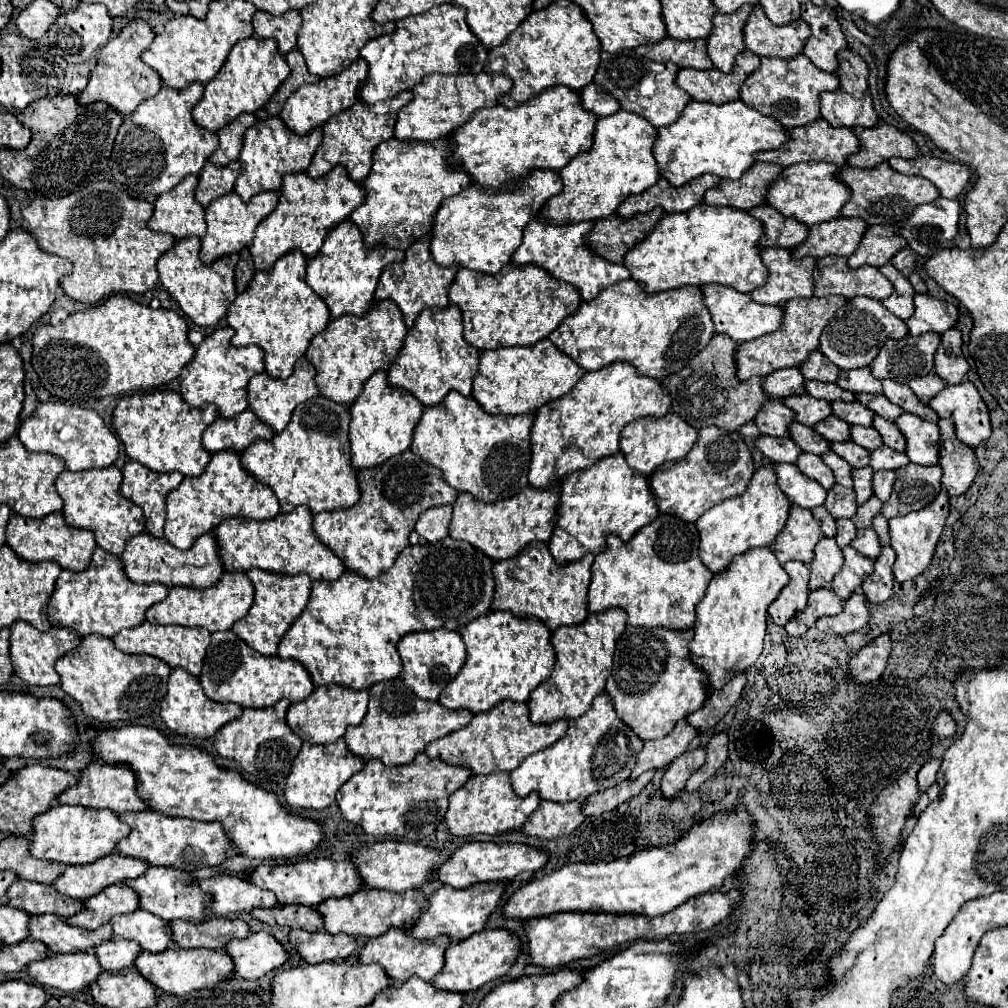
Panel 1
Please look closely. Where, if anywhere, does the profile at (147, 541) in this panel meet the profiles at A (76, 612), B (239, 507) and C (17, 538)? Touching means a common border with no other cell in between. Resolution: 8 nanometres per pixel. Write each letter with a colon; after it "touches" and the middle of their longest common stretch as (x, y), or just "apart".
A: touches (139, 582)
B: touches (190, 547)
C: apart

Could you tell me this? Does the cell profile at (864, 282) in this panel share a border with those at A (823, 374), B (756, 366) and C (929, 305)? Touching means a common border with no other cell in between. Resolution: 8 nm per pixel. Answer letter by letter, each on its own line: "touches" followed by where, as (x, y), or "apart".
A: apart
B: touches (831, 295)
C: apart

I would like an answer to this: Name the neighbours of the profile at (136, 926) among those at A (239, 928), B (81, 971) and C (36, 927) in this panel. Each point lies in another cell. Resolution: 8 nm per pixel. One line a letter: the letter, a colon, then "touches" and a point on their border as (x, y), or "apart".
A: touches (171, 932)
B: apart
C: touches (112, 929)

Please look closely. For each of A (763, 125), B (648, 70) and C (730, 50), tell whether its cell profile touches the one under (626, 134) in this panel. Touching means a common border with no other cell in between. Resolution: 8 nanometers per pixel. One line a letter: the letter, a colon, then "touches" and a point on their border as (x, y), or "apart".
A: touches (653, 156)
B: touches (640, 116)
C: apart

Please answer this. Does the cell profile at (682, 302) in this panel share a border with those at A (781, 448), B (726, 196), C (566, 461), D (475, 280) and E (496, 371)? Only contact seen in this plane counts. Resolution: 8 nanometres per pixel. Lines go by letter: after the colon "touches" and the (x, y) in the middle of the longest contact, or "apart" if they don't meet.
A: apart
B: apart
C: touches (628, 364)
D: touches (564, 319)
E: touches (566, 355)

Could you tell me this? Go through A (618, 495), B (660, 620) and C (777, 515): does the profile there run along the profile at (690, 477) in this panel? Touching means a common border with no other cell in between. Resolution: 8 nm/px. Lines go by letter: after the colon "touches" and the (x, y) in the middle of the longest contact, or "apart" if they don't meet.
A: touches (653, 495)
B: touches (677, 517)
C: touches (726, 499)

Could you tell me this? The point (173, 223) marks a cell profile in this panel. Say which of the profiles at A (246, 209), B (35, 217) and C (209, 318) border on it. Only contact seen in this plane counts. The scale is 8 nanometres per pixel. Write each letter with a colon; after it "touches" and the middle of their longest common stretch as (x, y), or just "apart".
A: touches (205, 223)
B: touches (155, 230)
C: touches (189, 236)

